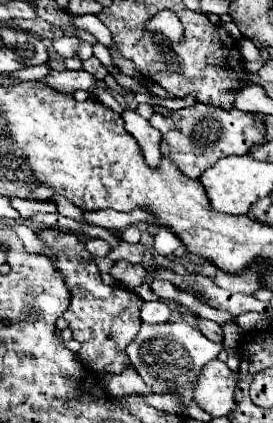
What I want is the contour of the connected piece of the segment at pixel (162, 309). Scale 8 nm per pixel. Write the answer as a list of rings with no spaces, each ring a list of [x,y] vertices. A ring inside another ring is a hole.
[[[150,301],[142,307],[142,321],[144,323],[166,323],[170,319],[170,307],[164,301]]]

